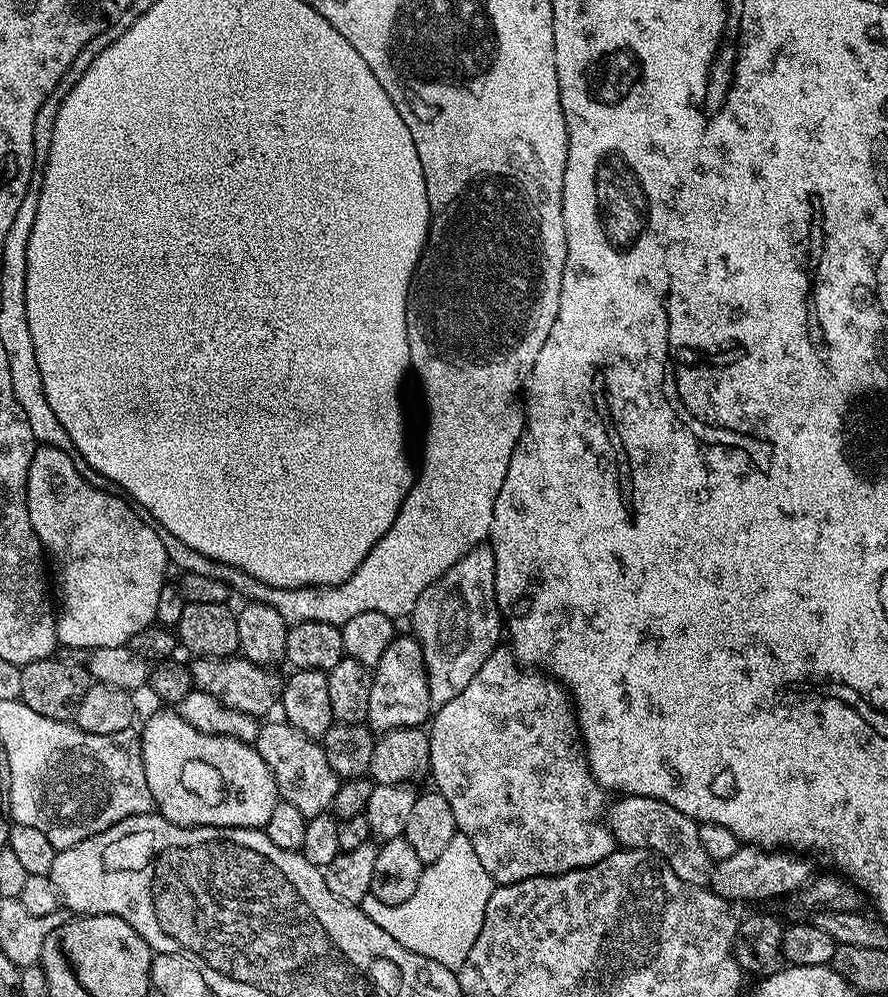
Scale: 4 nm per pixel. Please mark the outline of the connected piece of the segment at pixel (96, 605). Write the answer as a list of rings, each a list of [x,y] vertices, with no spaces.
[[[37,447],[30,462],[26,486],[30,526],[34,526],[34,534],[44,546],[58,597],[56,639],[66,646],[118,648],[127,645],[138,630],[146,630],[157,619],[159,595],[166,585],[164,575],[170,569],[165,537],[123,495],[111,496],[87,484],[83,474],[76,469],[77,461],[69,456],[60,448]]]

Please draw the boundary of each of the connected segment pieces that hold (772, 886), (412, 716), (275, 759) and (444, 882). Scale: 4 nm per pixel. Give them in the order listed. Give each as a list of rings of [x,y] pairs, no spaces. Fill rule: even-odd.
[[[742,846],[725,860],[715,861],[710,881],[711,891],[729,902],[736,900],[772,900],[775,896],[795,894],[809,883],[808,864],[803,855],[788,850],[765,850]]]
[[[397,635],[390,646],[386,646],[386,654],[382,654],[372,672],[370,710],[366,723],[376,734],[392,732],[396,728],[419,728],[427,725],[434,712],[422,646],[416,641],[415,635],[407,635]]]
[[[286,722],[267,723],[261,723],[254,747],[262,762],[266,762],[274,774],[279,799],[290,802],[290,806],[298,806],[298,810],[309,818],[327,813],[342,781],[334,770],[330,770],[323,747],[313,737],[303,736]]]
[[[458,834],[450,838],[446,851],[425,867],[418,890],[414,890],[406,902],[384,906],[382,902],[369,898],[360,901],[358,906],[371,920],[378,922],[390,938],[402,942],[406,950],[414,950],[414,954],[422,954],[442,966],[458,970],[466,962],[466,954],[470,954],[478,930],[482,930],[486,902],[490,902],[493,887],[493,878],[486,866],[482,866],[470,838]]]

